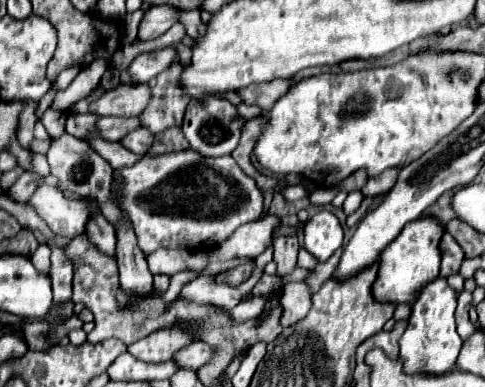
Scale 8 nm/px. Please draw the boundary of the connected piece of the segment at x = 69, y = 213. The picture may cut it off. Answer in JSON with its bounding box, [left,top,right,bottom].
[28,184,102,238]

